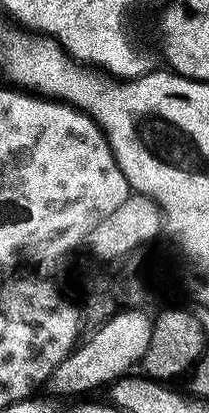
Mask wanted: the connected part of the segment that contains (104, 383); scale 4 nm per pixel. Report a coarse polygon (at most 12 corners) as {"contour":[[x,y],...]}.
{"contour":[[115,314],[59,366],[59,396],[113,386],[144,362],[154,314]]}

